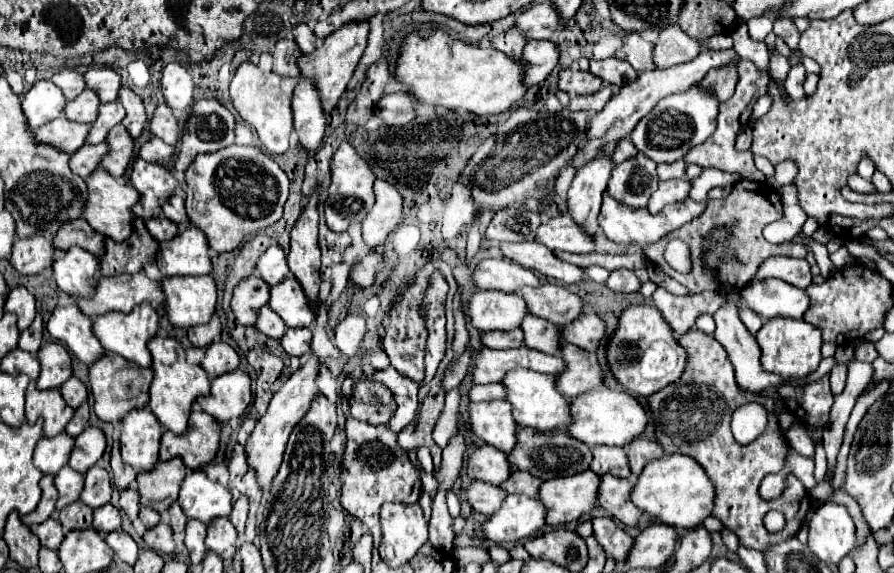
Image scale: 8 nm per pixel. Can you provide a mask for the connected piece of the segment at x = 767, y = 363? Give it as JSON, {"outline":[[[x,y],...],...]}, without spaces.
{"outline":[[[772,318],[772,320],[764,322],[764,326],[758,330],[756,340],[762,348],[764,370],[780,374],[784,378],[802,378],[802,376],[814,372],[822,360],[822,356],[820,356],[820,348],[822,348],[820,330],[804,320]]]}

